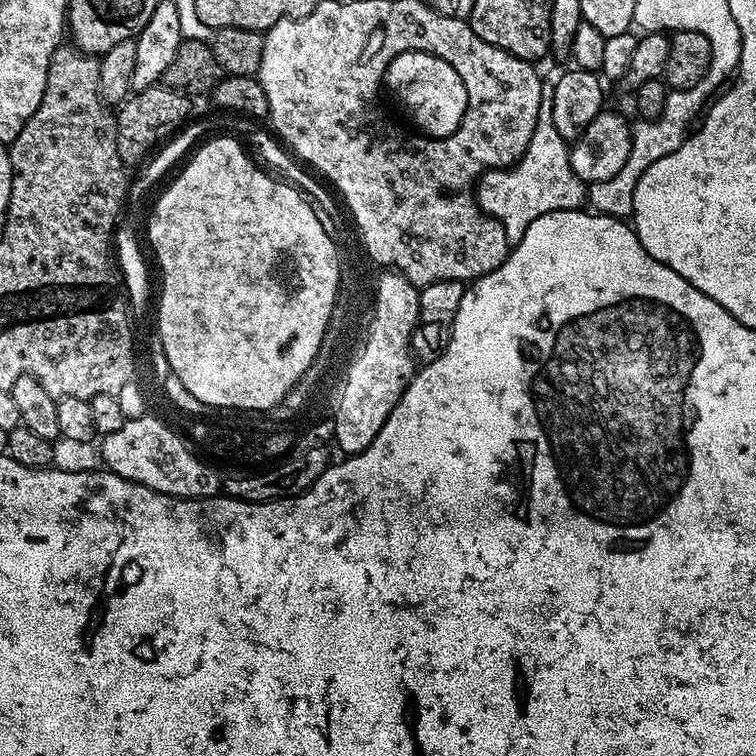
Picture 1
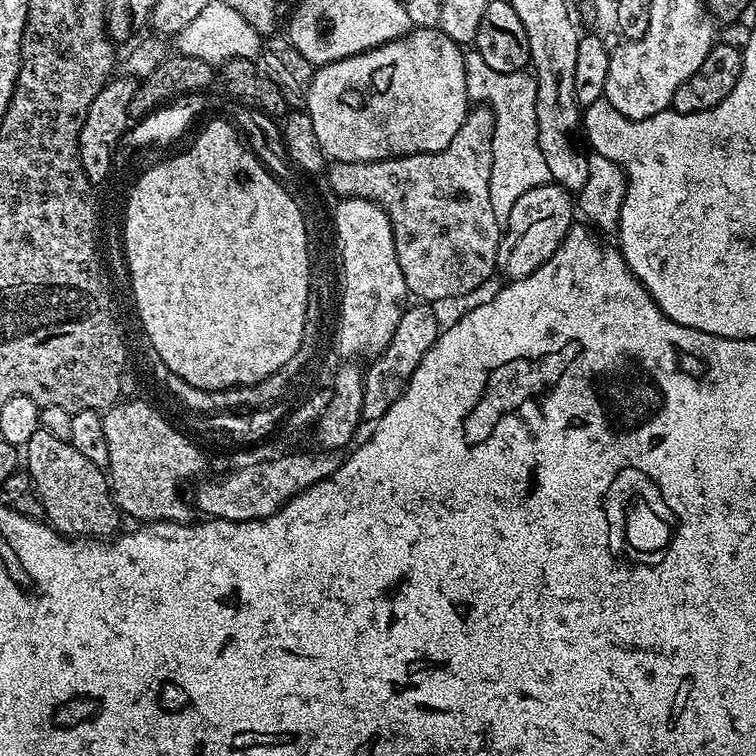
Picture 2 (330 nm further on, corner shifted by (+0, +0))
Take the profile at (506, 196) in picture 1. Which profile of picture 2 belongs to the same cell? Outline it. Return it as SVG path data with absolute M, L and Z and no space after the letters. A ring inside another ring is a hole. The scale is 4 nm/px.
M469 49L464 55L466 70L466 88L469 101L491 108L496 119L496 130L492 139L492 169L490 170L490 206L494 206L494 218L498 218L501 226L507 225L510 210L514 210L514 202L526 194L526 190L534 190L534 186L549 183L550 173L546 166L546 158L538 146L538 122L536 121L537 82L529 71L502 72L493 70L486 64L482 54L476 49Z

